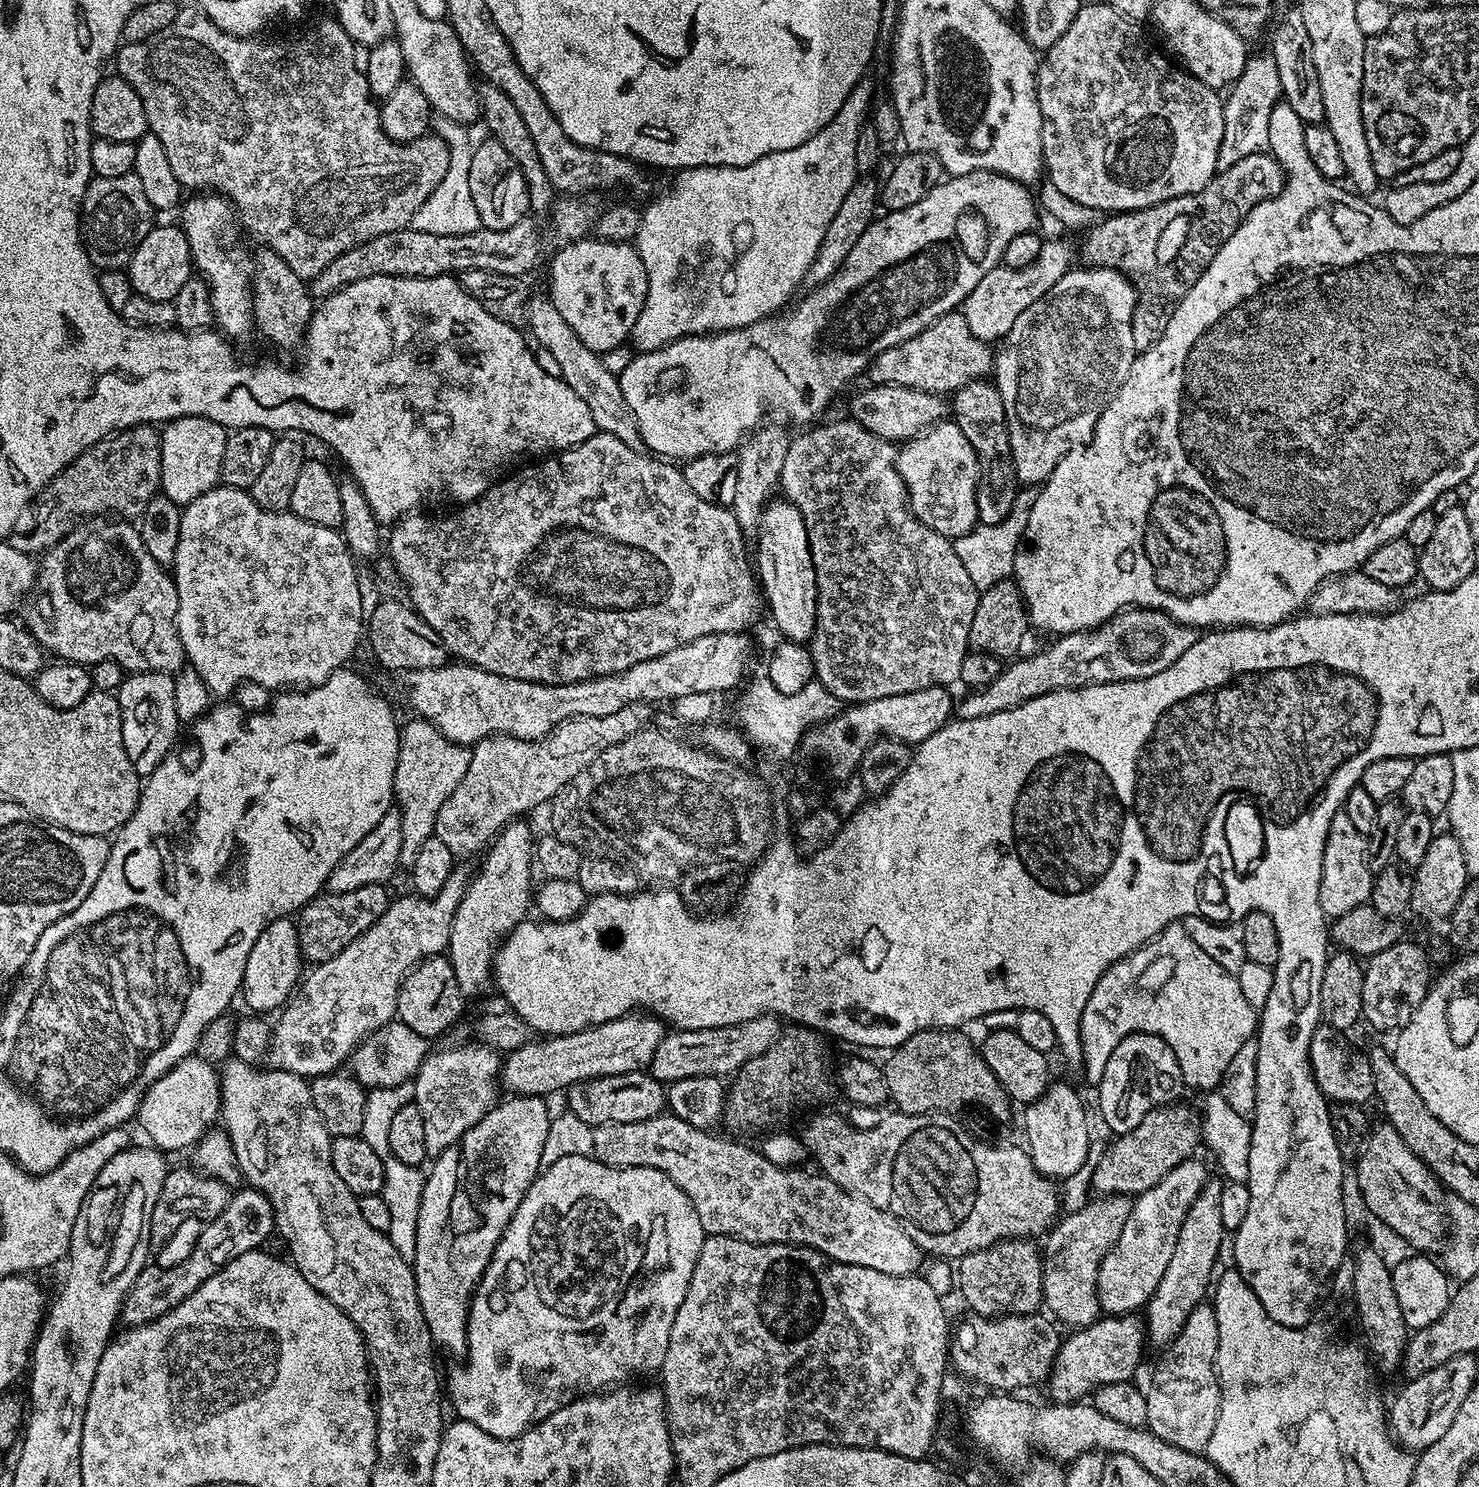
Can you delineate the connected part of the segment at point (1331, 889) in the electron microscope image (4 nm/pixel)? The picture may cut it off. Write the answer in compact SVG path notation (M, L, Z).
M1343 812L1330 818L1330 830L1326 834L1326 846L1322 854L1322 878L1318 886L1318 902L1322 902L1325 917L1335 918L1350 914L1354 906L1362 906L1372 899L1374 873L1368 865L1368 837L1358 834L1354 821Z

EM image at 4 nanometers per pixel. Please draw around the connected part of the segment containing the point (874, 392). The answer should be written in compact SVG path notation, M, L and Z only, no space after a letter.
M872 384L867 387L853 398L850 416L878 438L893 442L912 440L945 419L946 400L943 395L897 384Z

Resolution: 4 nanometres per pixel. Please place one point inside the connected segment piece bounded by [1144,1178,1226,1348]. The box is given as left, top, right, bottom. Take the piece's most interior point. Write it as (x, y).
(1183, 1285)

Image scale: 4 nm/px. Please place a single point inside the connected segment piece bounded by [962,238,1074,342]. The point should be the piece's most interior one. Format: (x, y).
(993, 306)

